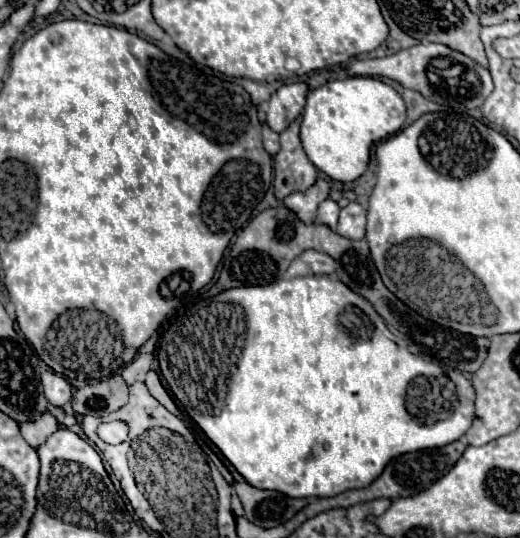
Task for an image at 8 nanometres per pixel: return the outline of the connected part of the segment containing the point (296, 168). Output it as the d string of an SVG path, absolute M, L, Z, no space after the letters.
M301 118L293 120L281 132L281 150L275 154L275 196L285 198L291 192L305 192L317 180L317 168L307 158L299 138Z

